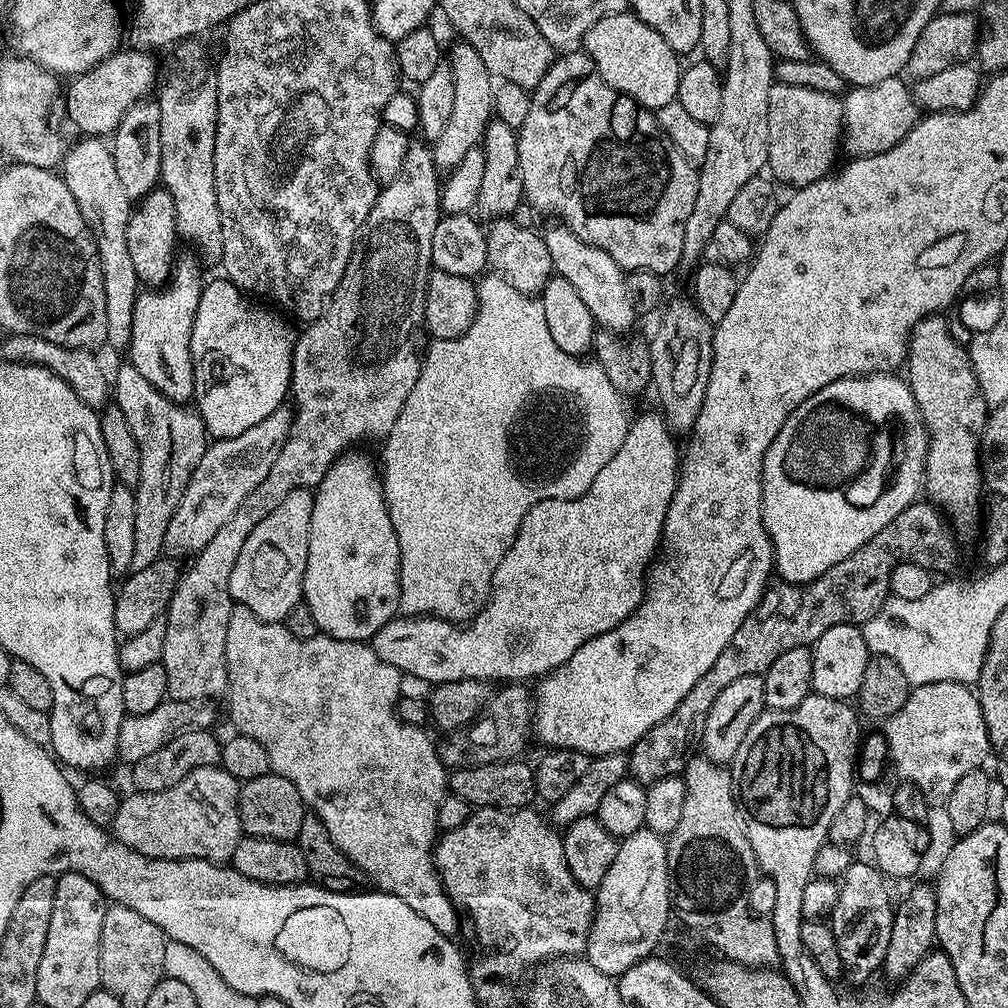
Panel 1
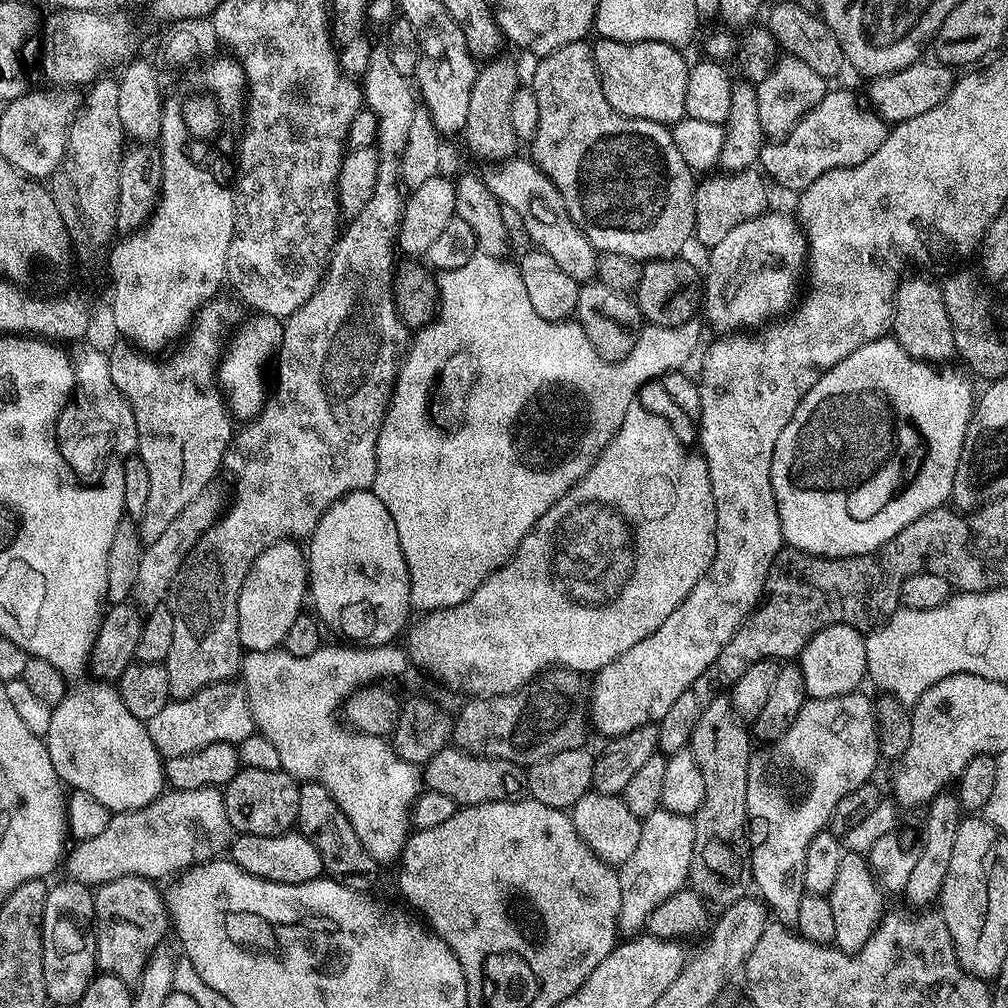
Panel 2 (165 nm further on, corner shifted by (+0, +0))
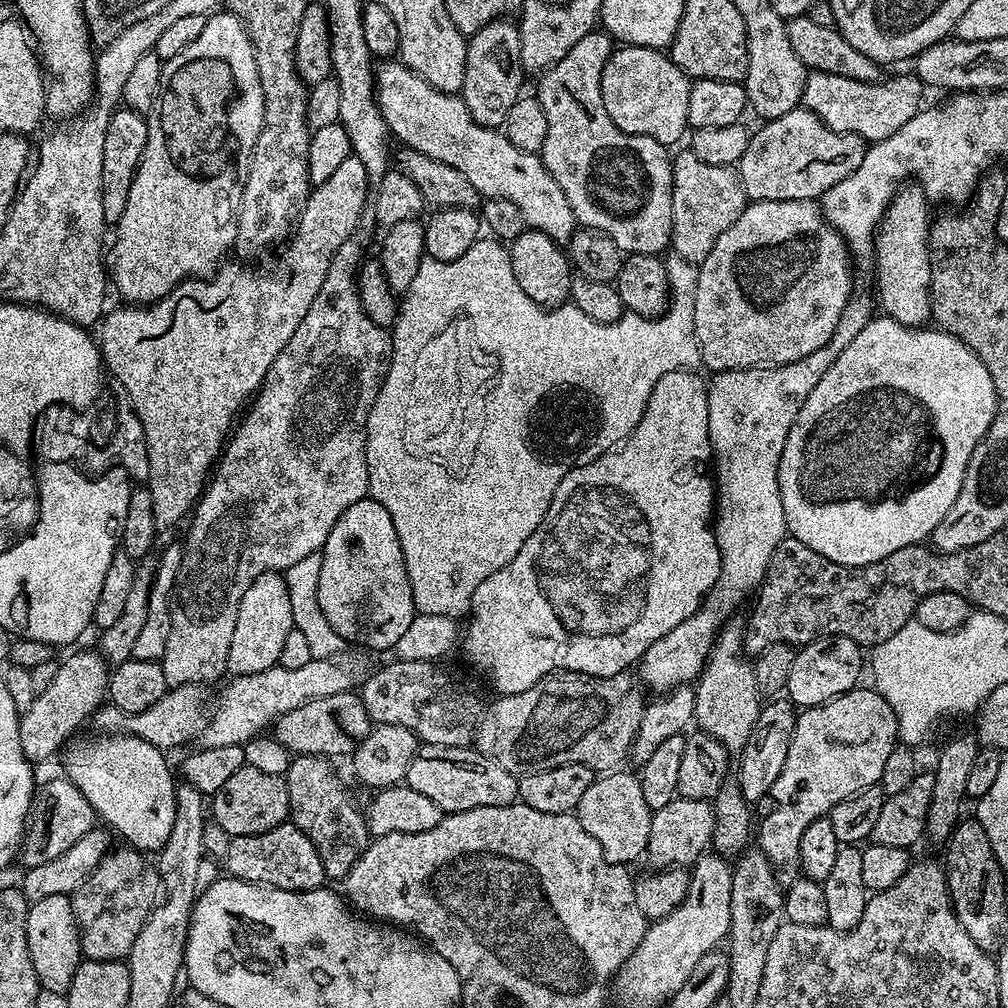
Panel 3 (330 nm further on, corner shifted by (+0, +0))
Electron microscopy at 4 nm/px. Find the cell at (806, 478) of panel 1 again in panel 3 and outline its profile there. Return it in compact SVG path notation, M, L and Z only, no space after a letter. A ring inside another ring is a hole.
M883 314L869 320L862 334L858 334L858 338L854 338L854 342L850 342L850 346L842 350L842 354L832 363L830 370L822 374L818 386L810 390L786 438L786 446L780 459L780 493L788 532L796 536L798 542L810 546L810 550L818 550L818 554L839 564L861 568L894 554L894 550L902 550L911 544L927 541L938 522L946 518L946 510L954 506L954 498L958 498L958 490L962 486L970 454L974 454L974 446L978 446L978 442L983 440L989 426L992 425L993 417L997 414L998 397L994 390L994 382L990 378L990 370L986 370L984 363L949 332L924 331L928 330L907 328L905 324L900 324Z

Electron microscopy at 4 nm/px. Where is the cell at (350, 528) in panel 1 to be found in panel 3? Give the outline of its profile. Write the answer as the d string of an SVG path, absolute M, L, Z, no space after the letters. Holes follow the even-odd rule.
M365 498L354 502L334 522L334 530L326 538L320 556L320 573L318 574L318 606L326 614L326 622L349 645L361 644L364 648L395 649L398 638L406 634L410 622L418 614L410 590L410 578L406 574L406 562L402 546L398 542L398 530L394 530L394 521L376 500Z

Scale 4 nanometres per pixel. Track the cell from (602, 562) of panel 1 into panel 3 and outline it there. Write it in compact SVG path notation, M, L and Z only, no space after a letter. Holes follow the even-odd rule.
M692 370L666 373L654 386L646 410L628 439L597 460L577 464L572 468L566 478L558 482L558 490L554 490L554 498L542 522L534 534L522 542L522 550L518 550L509 564L487 576L478 590L474 590L472 611L466 620L468 629L462 632L462 648L464 644L469 662L497 688L495 691L499 695L509 696L530 690L530 686L534 686L542 677L555 673L557 669L603 677L617 676L619 672L631 669L631 664L633 667L654 641L693 616L703 605L708 591L715 586L716 579L720 577L720 551L716 545L716 533L710 523L714 516L714 484L710 479L710 461L714 453L708 437L708 390L705 381L700 381L694 373Z

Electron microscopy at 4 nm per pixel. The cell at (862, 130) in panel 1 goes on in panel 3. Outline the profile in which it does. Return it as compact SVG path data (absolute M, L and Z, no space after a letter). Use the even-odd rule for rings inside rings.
M803 106L761 125L749 135L746 154L742 154L738 165L744 192L752 202L823 197L830 186L858 170L866 151L866 141L861 136L830 130Z

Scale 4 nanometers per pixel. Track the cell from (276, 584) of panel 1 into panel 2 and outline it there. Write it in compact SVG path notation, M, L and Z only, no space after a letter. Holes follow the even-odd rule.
M285 538L272 544L250 566L246 582L238 594L238 634L240 647L248 652L270 652L279 649L286 638L286 630L294 618L302 615L303 604L309 595L308 561L299 543Z

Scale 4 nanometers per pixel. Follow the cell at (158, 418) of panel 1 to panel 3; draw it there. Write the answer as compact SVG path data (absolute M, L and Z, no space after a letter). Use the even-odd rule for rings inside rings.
M355 158L346 159L328 181L311 189L304 208L294 221L294 231L283 245L280 261L269 272L251 272L240 264L225 263L207 278L183 280L169 296L155 304L120 306L124 308L116 308L113 312L111 309L103 317L98 335L103 367L107 371L109 368L113 378L124 387L123 395L132 405L134 414L138 414L138 422L142 422L146 434L150 458L146 484L152 489L157 529L164 530L193 511L221 455L222 445L230 432L228 426L236 411L237 414L241 411L240 403L244 399L247 401L263 384L274 358L294 330L298 330L298 322L306 316L318 290L322 290L334 254L338 254L346 241L353 239L355 232L352 231L359 226L364 207L370 204L368 191L366 166Z

